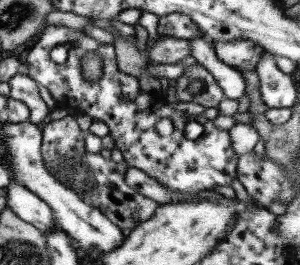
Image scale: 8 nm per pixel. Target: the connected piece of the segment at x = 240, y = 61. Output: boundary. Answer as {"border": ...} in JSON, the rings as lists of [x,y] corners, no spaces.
{"border":[[[231,38],[214,42],[215,57],[221,63],[241,71],[254,71],[261,53],[261,45],[253,43],[247,38]]]}

